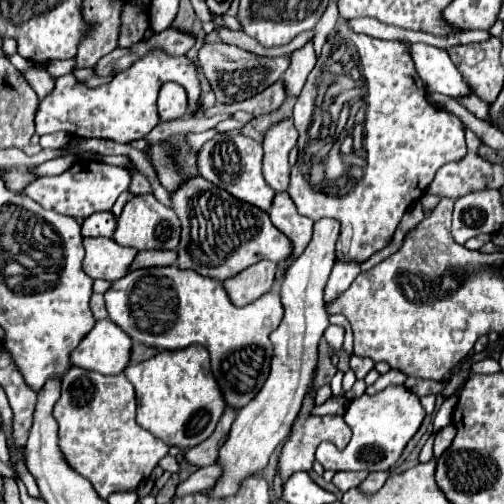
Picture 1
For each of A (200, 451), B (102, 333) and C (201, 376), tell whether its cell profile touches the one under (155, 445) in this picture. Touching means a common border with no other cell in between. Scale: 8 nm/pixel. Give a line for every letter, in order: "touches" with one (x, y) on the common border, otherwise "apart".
A: apart
B: touches (96, 371)
C: touches (136, 413)

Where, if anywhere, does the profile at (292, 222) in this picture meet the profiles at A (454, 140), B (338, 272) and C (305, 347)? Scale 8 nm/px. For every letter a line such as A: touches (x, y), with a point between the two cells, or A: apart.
A: touches (297, 208)
B: apart
C: touches (301, 254)

